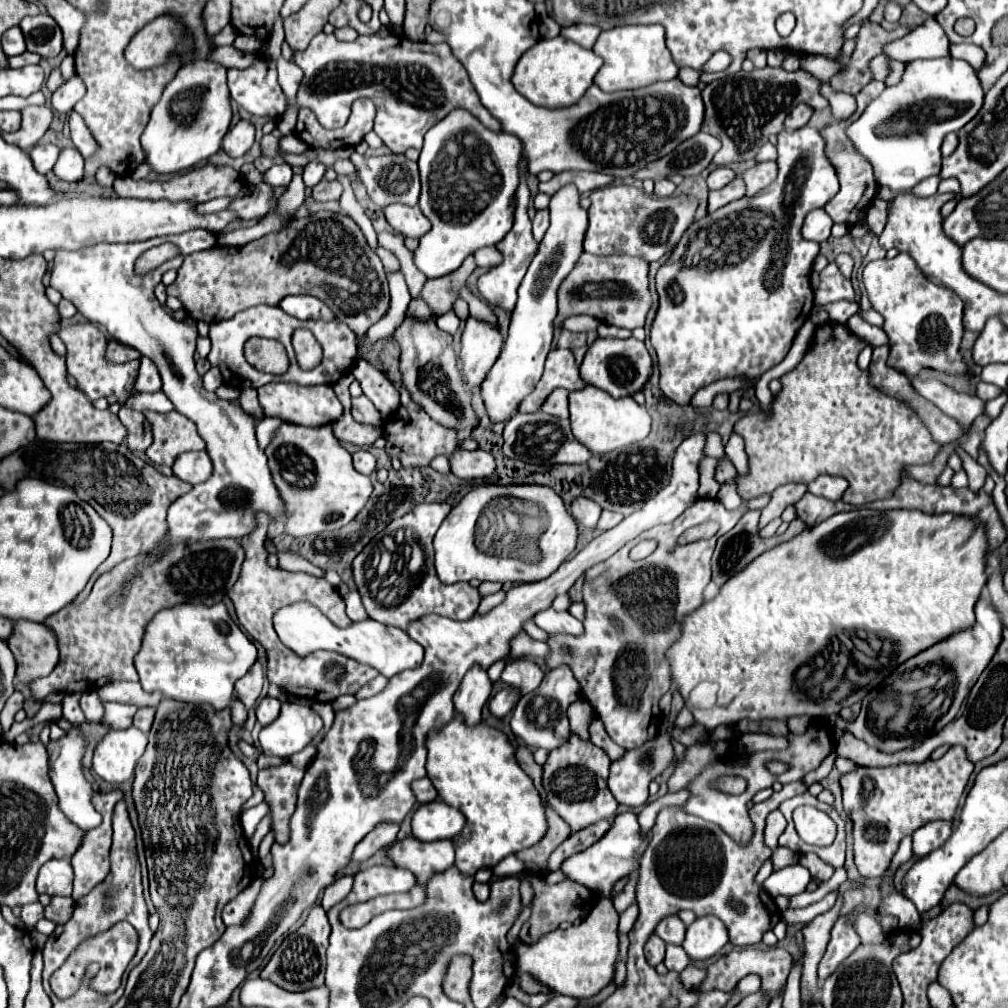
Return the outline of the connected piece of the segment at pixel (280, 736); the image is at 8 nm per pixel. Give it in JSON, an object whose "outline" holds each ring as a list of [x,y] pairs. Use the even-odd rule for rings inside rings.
{"outline":[[[285,702],[279,718],[259,732],[261,750],[267,756],[289,758],[291,754],[301,752],[321,730],[321,726],[323,722],[311,706]]]}

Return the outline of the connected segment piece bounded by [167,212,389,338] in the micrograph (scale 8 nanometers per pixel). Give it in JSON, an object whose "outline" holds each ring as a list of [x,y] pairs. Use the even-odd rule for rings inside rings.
{"outline":[[[317,212],[305,218],[299,216],[285,230],[267,234],[239,248],[215,246],[211,250],[189,254],[179,268],[177,280],[167,286],[167,294],[177,296],[185,304],[191,318],[207,324],[233,318],[237,312],[257,304],[277,306],[289,294],[311,294],[323,300],[333,314],[357,334],[357,338],[363,338],[367,328],[381,320],[389,310],[389,286],[379,256],[367,246],[357,224],[349,216],[335,212]]]}

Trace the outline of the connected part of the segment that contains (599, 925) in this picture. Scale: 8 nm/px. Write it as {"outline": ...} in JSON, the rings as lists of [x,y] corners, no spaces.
{"outline":[[[599,898],[589,916],[567,930],[553,930],[535,944],[519,944],[515,948],[515,972],[517,976],[529,974],[543,986],[557,994],[573,998],[591,998],[599,994],[613,978],[613,966],[617,960],[619,914],[611,898]]]}

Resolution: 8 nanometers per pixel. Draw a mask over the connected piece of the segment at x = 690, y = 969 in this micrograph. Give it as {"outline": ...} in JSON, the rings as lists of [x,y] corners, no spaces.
{"outline":[[[691,962],[691,964],[679,974],[679,978],[681,978],[681,984],[683,984],[685,988],[699,988],[699,986],[701,986],[701,980],[705,980],[705,974],[707,974],[705,968],[695,966],[695,964]]]}

